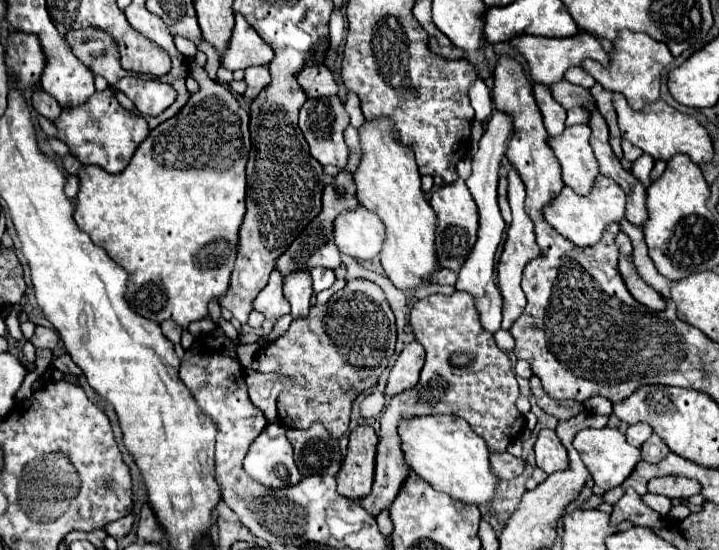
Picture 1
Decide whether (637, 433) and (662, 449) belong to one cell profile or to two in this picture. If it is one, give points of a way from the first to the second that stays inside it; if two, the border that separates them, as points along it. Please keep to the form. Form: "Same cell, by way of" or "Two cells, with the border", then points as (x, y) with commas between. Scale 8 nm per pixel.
Two cells, with the border (640, 449), (644, 445), (644, 442), (647, 442), (653, 436), (653, 433)

